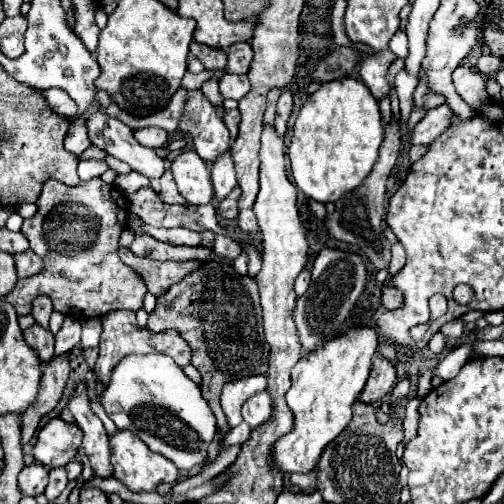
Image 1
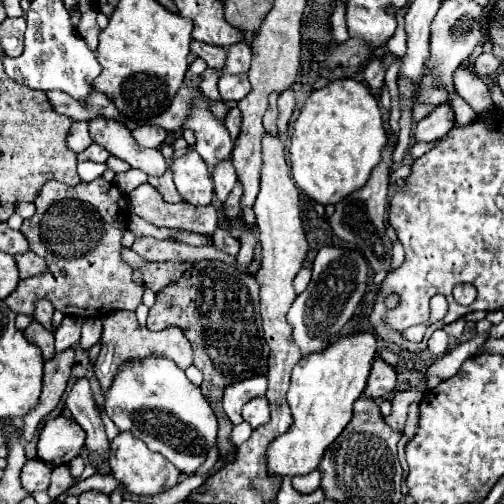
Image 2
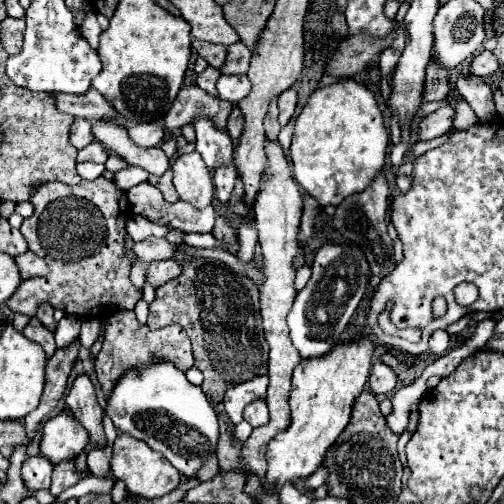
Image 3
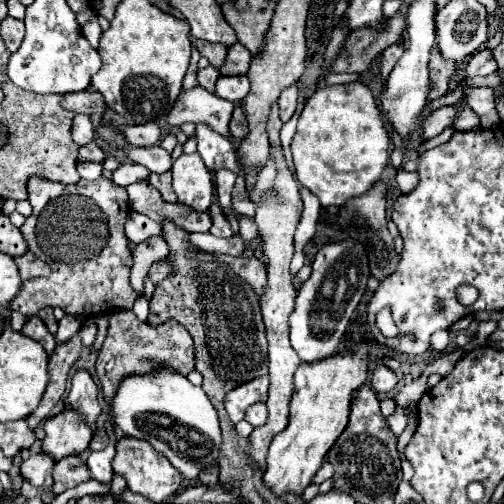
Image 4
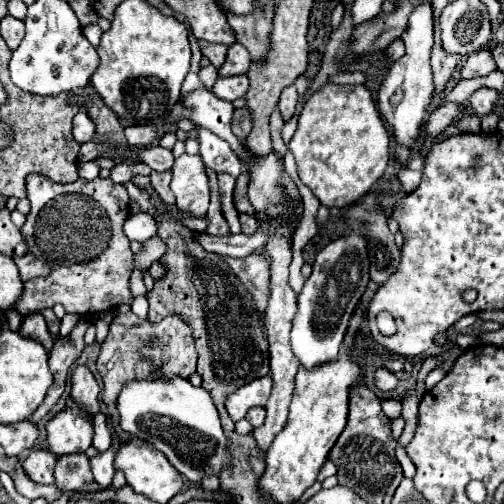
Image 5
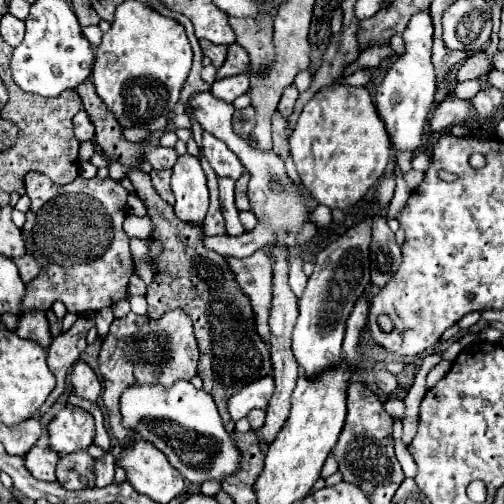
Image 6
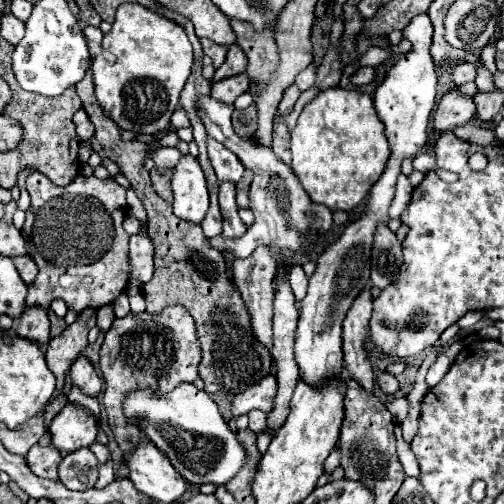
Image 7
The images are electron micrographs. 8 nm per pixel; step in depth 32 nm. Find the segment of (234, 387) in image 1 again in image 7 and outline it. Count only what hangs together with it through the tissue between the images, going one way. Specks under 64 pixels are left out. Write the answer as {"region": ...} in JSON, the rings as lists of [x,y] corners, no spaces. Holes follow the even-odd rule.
{"region":[[[266,376],[264,380],[260,380],[260,384],[254,384],[252,388],[244,390],[240,396],[236,396],[236,400],[232,402],[234,408],[234,416],[238,418],[244,412],[250,412],[254,408],[262,410],[262,412],[272,412],[274,408],[274,396],[278,392],[278,382],[274,376]]]}

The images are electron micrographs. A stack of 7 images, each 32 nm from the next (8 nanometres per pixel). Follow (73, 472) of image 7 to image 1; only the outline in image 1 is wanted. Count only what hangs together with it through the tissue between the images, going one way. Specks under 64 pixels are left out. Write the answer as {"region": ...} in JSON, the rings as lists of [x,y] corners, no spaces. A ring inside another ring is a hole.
{"region":[[[52,468],[50,470],[50,482],[48,482],[48,488],[44,490],[44,494],[46,494],[46,498],[50,500],[50,502],[54,502],[60,494],[62,494],[62,490],[68,486],[68,472],[66,472],[66,468]]]}

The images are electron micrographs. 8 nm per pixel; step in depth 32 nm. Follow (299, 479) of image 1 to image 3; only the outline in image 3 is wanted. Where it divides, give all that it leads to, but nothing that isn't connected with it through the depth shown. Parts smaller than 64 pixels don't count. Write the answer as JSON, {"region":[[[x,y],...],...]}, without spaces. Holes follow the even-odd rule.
{"region":[[[320,468],[320,470],[316,470],[314,474],[312,474],[312,480],[308,480],[308,484],[304,484],[304,488],[302,488],[302,492],[306,492],[308,488],[318,488],[320,484],[324,484],[326,482],[326,478],[328,478],[328,468]]]}

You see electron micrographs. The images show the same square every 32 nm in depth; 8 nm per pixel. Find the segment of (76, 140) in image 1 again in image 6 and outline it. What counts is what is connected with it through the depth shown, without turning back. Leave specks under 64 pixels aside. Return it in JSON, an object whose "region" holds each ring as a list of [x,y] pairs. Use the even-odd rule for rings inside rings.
{"region":[[[80,110],[76,116],[74,116],[74,134],[80,142],[86,142],[86,140],[92,140],[94,138],[94,124],[90,122],[88,114],[84,110]]]}

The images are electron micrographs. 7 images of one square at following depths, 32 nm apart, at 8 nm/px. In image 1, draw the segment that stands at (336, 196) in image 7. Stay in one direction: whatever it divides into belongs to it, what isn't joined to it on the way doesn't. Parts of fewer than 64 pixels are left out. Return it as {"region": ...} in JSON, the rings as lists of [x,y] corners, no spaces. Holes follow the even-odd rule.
{"region":[[[356,78],[326,82],[308,96],[294,122],[292,144],[288,148],[292,178],[306,198],[322,204],[336,202],[368,178],[378,162],[382,142],[382,116],[378,100],[368,86]]]}

